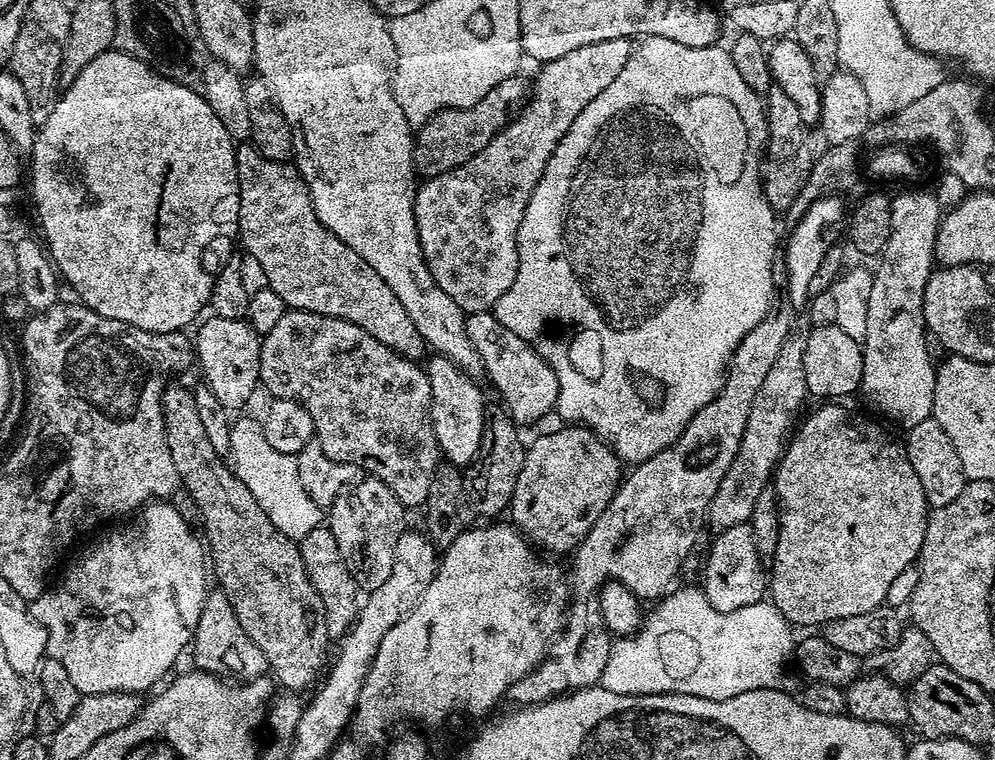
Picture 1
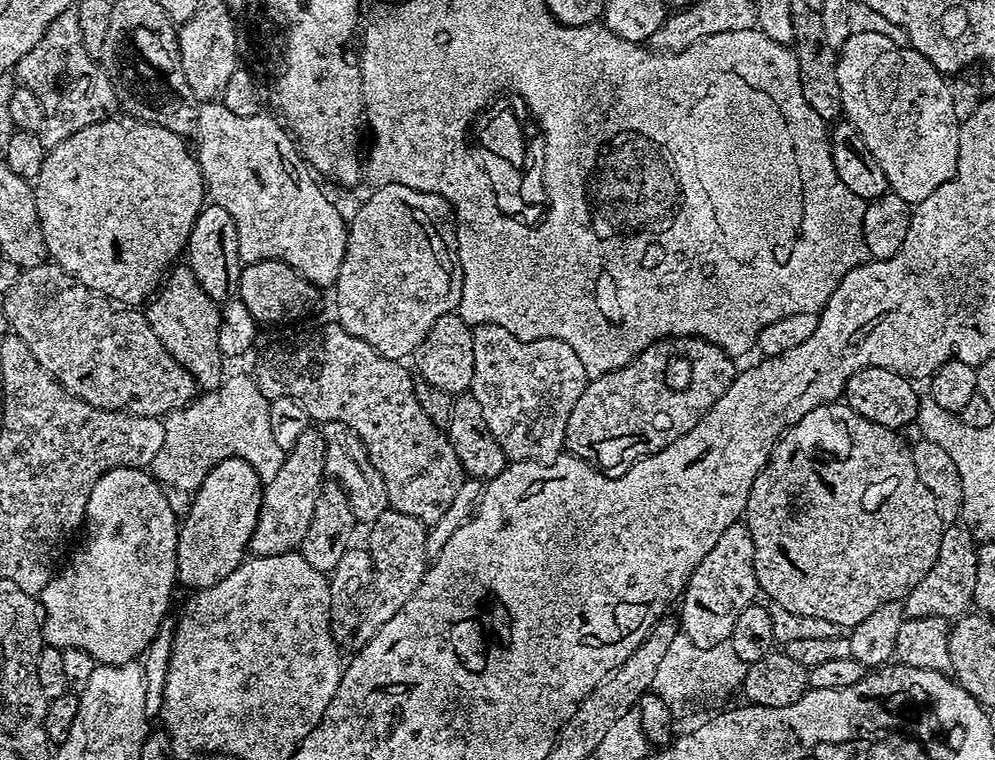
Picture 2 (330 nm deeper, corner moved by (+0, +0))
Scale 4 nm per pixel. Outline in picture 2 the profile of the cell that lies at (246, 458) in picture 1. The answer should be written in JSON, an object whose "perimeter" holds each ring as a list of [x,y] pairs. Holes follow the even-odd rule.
{"perimeter":[[[229,375],[220,387],[205,391],[203,395],[177,412],[169,412],[163,417],[162,450],[154,454],[154,462],[150,466],[152,475],[165,489],[177,488],[180,492],[192,494],[199,488],[204,481],[204,475],[216,461],[236,456],[248,463],[260,475],[261,481],[267,482],[270,478],[274,478],[274,474],[278,474],[279,468],[282,467],[286,453],[282,450],[282,446],[278,446],[278,442],[274,442],[274,434],[270,430],[268,401],[251,375]]]}

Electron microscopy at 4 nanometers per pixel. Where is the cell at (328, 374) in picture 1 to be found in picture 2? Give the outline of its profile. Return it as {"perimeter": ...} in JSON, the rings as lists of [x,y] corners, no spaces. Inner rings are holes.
{"perimeter":[[[339,322],[331,323],[296,332],[281,344],[270,345],[261,354],[260,365],[254,371],[257,386],[269,401],[294,398],[294,402],[306,410],[309,421],[342,422],[353,437],[360,439],[369,462],[376,467],[375,475],[388,495],[388,508],[393,512],[410,514],[410,518],[418,518],[426,526],[437,524],[442,514],[450,510],[450,502],[454,502],[466,479],[445,429],[434,426],[434,422],[426,418],[422,406],[418,406],[413,373],[408,373],[401,361],[378,354],[366,342],[354,338],[354,334],[350,334]]]}

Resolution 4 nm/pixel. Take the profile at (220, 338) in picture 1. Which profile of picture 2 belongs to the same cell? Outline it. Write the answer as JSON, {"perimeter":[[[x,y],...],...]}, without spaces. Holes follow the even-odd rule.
{"perimeter":[[[187,266],[173,267],[146,304],[150,330],[158,334],[162,346],[166,346],[166,350],[204,390],[218,388],[226,379],[226,360],[220,355],[218,346],[220,309],[221,305],[214,303],[206,294],[206,290],[198,286],[198,278],[194,278]]]}

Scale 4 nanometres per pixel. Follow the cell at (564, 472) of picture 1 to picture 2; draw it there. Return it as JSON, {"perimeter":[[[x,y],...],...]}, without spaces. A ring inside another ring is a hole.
{"perimeter":[[[676,334],[666,340],[657,340],[648,348],[641,348],[636,355],[613,372],[601,372],[589,379],[582,390],[570,418],[566,422],[565,449],[579,460],[587,460],[605,474],[619,474],[630,467],[628,456],[640,458],[645,453],[660,452],[670,446],[682,434],[694,430],[694,426],[714,402],[726,394],[738,375],[738,367],[725,349],[713,341],[702,340],[696,334]]]}

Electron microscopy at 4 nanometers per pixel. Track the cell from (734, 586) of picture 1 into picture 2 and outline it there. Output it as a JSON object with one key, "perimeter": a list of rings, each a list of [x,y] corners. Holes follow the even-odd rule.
{"perimeter":[[[737,522],[722,530],[722,538],[714,542],[710,554],[698,562],[684,594],[679,601],[678,624],[690,642],[705,649],[714,649],[720,643],[731,641],[734,621],[757,599],[754,574],[754,542],[747,523]]]}

